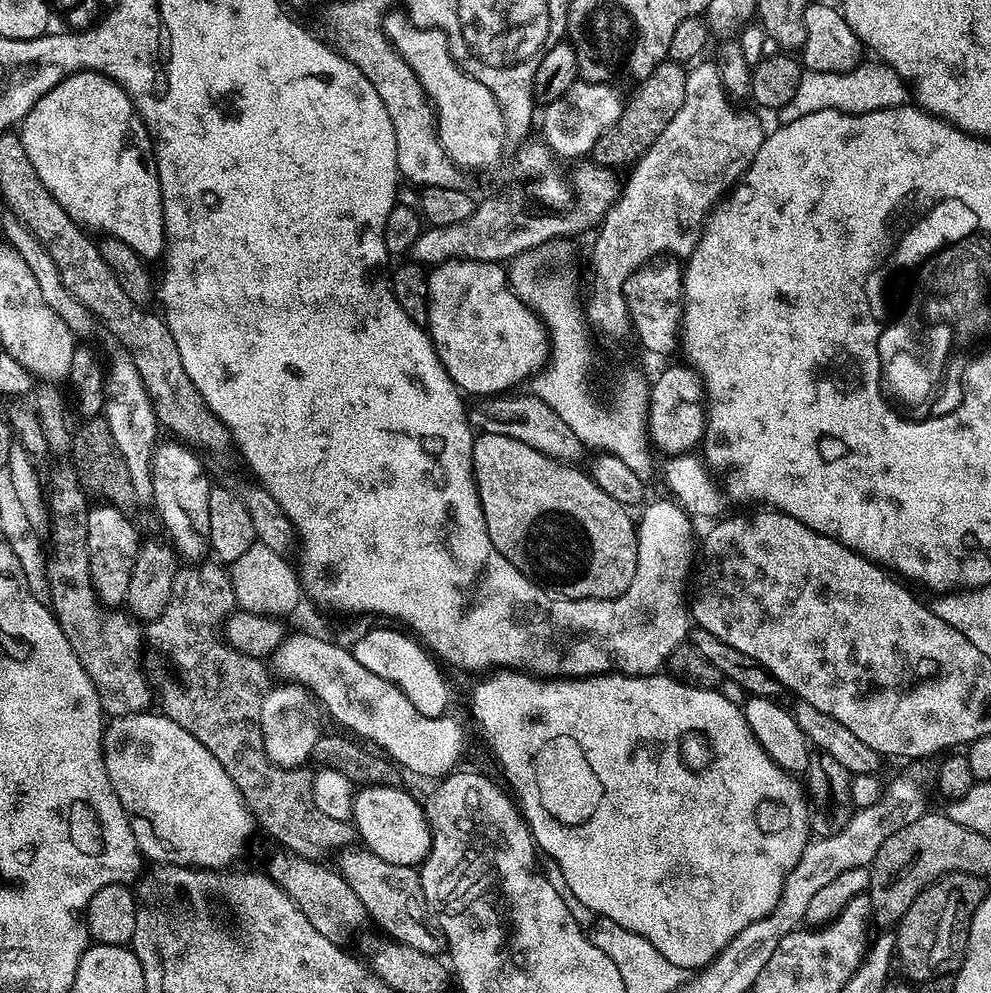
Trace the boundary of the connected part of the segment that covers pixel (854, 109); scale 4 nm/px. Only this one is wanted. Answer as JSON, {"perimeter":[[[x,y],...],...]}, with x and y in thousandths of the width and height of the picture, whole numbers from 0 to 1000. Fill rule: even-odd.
{"perimeter":[[[872,62],[864,65],[863,68],[860,68],[856,73],[810,72],[799,101],[791,106],[791,108],[784,110],[784,122],[787,125],[796,125],[797,123],[801,123],[802,120],[813,118],[815,115],[836,110],[844,110],[852,114],[876,114],[882,110],[906,109],[915,106],[918,101],[917,86],[896,65],[886,62],[880,63],[884,64],[875,64],[875,62]]]}

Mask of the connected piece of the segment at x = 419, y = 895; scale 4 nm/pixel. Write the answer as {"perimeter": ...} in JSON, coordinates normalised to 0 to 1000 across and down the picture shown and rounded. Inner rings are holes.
{"perimeter":[[[347,852],[338,859],[337,874],[353,892],[353,896],[361,900],[361,908],[365,908],[370,925],[376,926],[387,938],[384,940],[388,944],[401,947],[404,951],[418,953],[418,957],[426,957],[435,963],[447,960],[450,955],[448,944],[433,919],[423,877],[414,872],[398,872],[398,868],[381,864],[381,860],[366,852],[357,853]]]}

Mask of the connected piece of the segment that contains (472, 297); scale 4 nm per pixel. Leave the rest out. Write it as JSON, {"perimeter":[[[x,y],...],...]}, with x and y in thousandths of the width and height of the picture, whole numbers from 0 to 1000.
{"perimeter":[[[452,262],[449,266],[443,266],[432,274],[432,325],[430,333],[436,340],[436,345],[440,347],[440,360],[446,365],[450,377],[460,386],[465,396],[478,399],[477,401],[495,400],[502,397],[512,396],[520,392],[520,387],[525,387],[528,383],[536,384],[549,375],[551,368],[555,363],[555,341],[553,331],[549,323],[545,321],[540,309],[536,306],[530,306],[526,302],[520,289],[515,285],[513,287],[513,278],[508,274],[504,265],[482,264],[481,262]]]}

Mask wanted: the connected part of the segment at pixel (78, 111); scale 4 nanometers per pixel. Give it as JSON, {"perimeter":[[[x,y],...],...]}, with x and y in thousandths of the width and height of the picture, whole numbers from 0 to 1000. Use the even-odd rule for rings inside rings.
{"perimeter":[[[77,73],[63,83],[59,83],[59,87],[54,87],[54,91],[42,95],[42,99],[38,99],[38,103],[34,103],[34,107],[18,126],[18,136],[22,147],[26,147],[26,155],[30,158],[30,163],[34,163],[34,171],[38,171],[38,179],[42,179],[42,187],[46,187],[46,191],[50,191],[50,195],[59,203],[59,207],[63,207],[63,211],[67,211],[67,216],[71,216],[73,222],[86,231],[98,230],[101,236],[108,236],[127,244],[127,248],[134,250],[147,264],[154,264],[153,262],[157,261],[160,263],[166,257],[165,212],[163,211],[159,171],[157,170],[157,156],[153,150],[153,137],[145,122],[138,115],[133,100],[129,98],[127,91],[121,85],[115,84],[110,77],[104,77],[101,73]]]}

